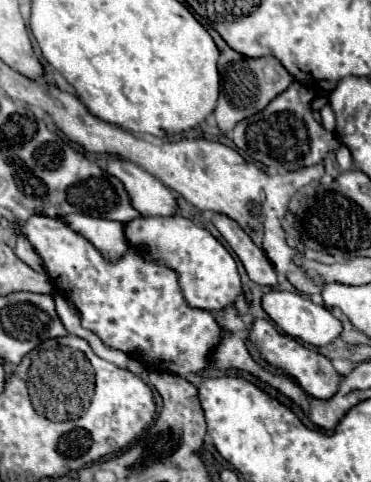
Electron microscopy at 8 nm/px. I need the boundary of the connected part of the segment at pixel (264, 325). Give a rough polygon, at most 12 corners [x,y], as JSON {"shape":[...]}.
{"shape":[[256,319],[250,341],[316,399],[336,393],[326,357]]}

